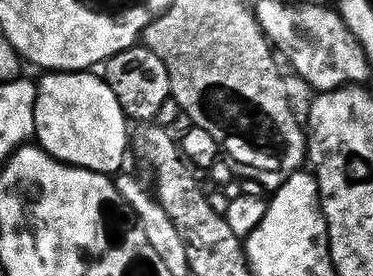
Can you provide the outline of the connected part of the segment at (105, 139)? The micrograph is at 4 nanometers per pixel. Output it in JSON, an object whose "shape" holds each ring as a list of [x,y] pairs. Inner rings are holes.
{"shape":[[[47,72],[37,82],[37,100],[35,101],[35,138],[45,153],[67,166],[76,166],[82,170],[91,170],[95,174],[115,176],[124,169],[123,161],[129,150],[129,119],[121,108],[113,88],[109,88],[106,77],[95,72],[76,72],[61,74]]]}

